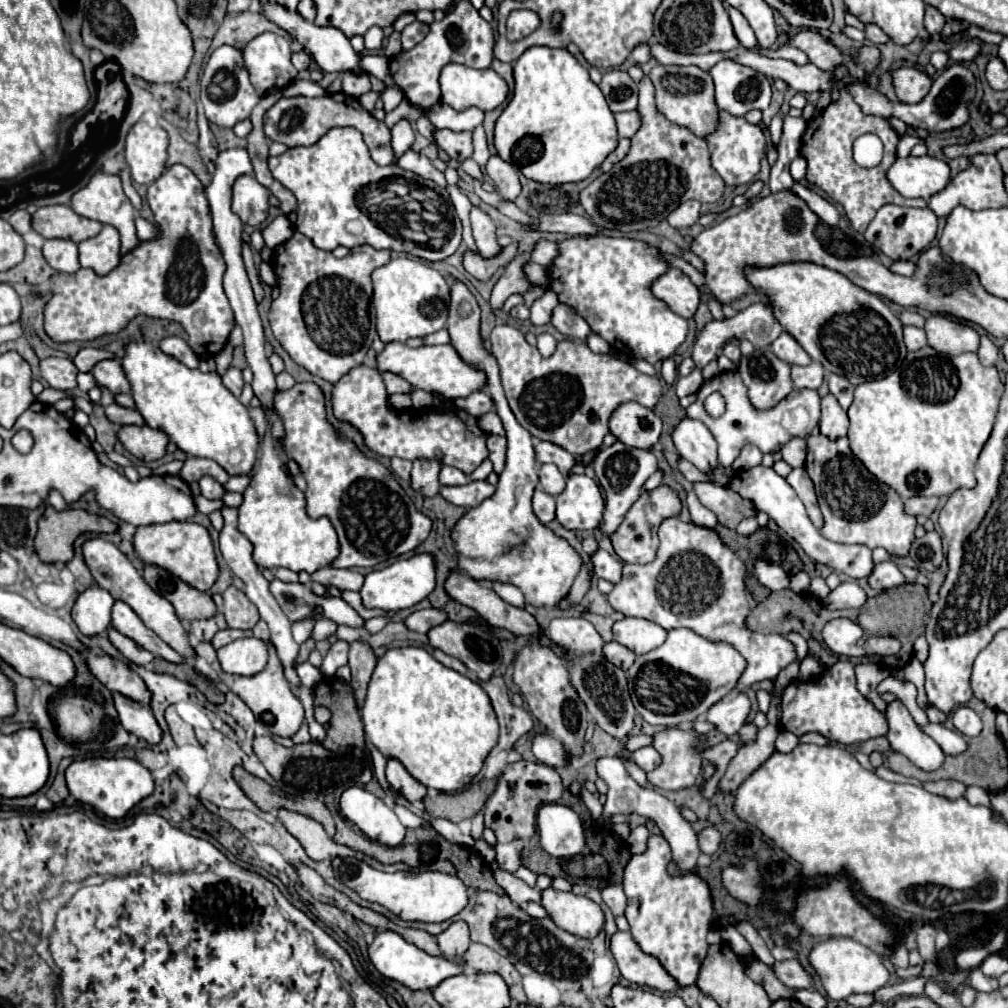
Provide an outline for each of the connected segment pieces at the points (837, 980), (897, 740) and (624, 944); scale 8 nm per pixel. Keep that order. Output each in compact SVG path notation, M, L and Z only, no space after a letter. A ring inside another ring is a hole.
M833 937L815 945L809 961L821 977L821 983L831 999L847 999L853 993L875 993L877 989L885 987L891 977L881 957L851 937Z
M899 701L889 703L887 723L889 723L887 739L893 751L905 755L915 767L923 771L935 771L943 765L945 761L943 749L919 729L919 725L913 721L911 713L905 709L903 703Z
M617 931L611 935L609 949L617 961L621 975L629 983L645 985L659 991L675 991L677 981L661 967L661 963L645 955L639 945L635 943L630 931Z

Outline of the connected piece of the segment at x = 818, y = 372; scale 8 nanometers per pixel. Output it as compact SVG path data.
M813 361L805 367L799 367L799 365L793 365L793 371L791 371L791 377L793 377L793 383L797 389L819 389L821 383L823 383L823 365Z

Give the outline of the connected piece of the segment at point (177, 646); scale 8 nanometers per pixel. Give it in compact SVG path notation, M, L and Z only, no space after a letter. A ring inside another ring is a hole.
M95 537L95 539L85 541L81 549L83 549L85 565L89 567L93 579L97 581L99 587L109 591L113 599L125 601L139 615L139 619L145 623L145 627L149 627L153 633L157 633L167 645L171 645L183 657L193 657L195 655L193 647L189 643L189 633L183 627L183 623L179 621L179 617L175 615L173 605L167 599L163 599L161 595L157 595L153 589L149 589L149 585L143 581L143 577L137 573L137 569L131 565L131 561L111 541Z

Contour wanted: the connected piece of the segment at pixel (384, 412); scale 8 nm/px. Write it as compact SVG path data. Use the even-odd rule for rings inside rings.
M359 365L345 373L333 387L331 407L339 421L351 423L361 435L367 449L383 457L401 459L435 459L441 465L457 467L465 475L471 475L477 465L487 459L489 451L485 447L487 435L479 429L477 419L461 409L411 409L411 411L391 411L387 403L387 389L381 373L375 367Z

